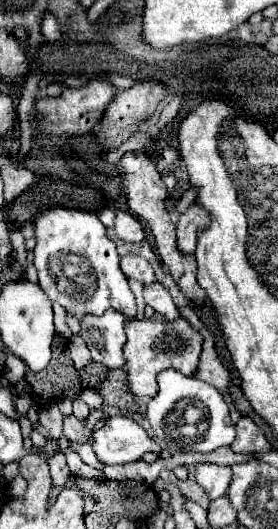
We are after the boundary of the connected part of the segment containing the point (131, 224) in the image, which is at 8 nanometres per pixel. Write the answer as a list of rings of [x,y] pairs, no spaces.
[[[117,212],[113,230],[115,230],[117,238],[121,238],[125,242],[141,242],[141,240],[145,240],[145,230],[143,230],[141,222],[129,212]]]

